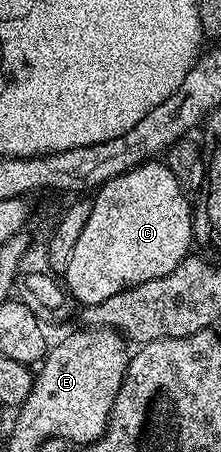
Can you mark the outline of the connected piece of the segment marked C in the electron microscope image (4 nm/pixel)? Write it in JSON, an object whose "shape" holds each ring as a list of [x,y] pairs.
{"shape":[[[163,161],[142,163],[94,192],[89,221],[85,221],[85,229],[81,229],[81,238],[73,248],[65,276],[65,286],[76,304],[100,303],[125,289],[165,277],[165,273],[173,273],[193,247],[193,203],[187,200],[187,195],[188,192]]]}

